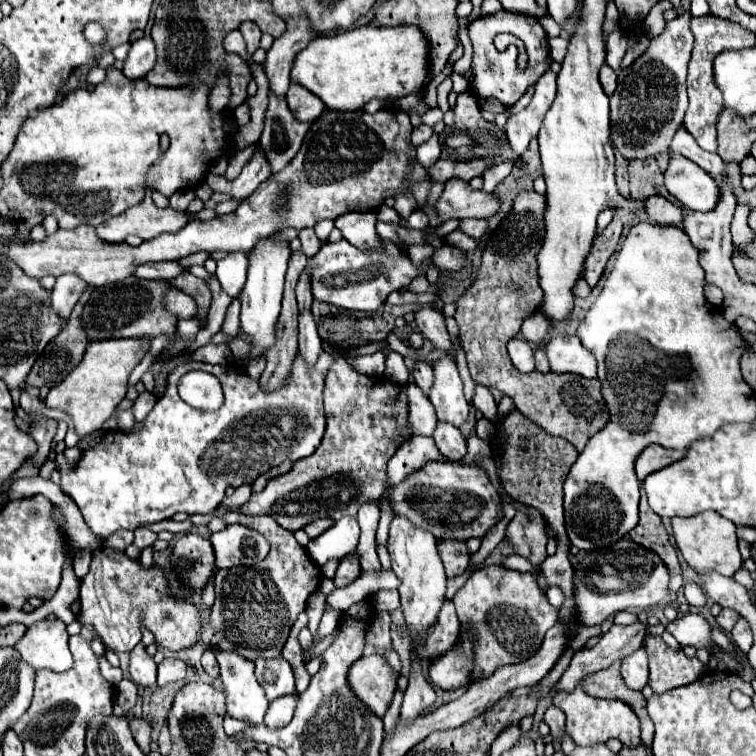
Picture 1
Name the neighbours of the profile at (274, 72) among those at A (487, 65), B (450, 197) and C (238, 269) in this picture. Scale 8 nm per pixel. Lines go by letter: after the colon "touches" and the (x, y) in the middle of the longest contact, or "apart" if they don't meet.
A: apart
B: apart
C: apart

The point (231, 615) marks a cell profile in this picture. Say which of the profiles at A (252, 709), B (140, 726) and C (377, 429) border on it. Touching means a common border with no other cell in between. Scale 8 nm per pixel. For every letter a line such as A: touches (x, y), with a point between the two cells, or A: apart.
A: touches (243, 657)
B: apart
C: touches (268, 516)

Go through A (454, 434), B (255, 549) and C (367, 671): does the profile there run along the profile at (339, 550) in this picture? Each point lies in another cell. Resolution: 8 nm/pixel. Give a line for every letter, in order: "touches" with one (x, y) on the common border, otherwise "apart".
A: apart
B: apart
C: apart

